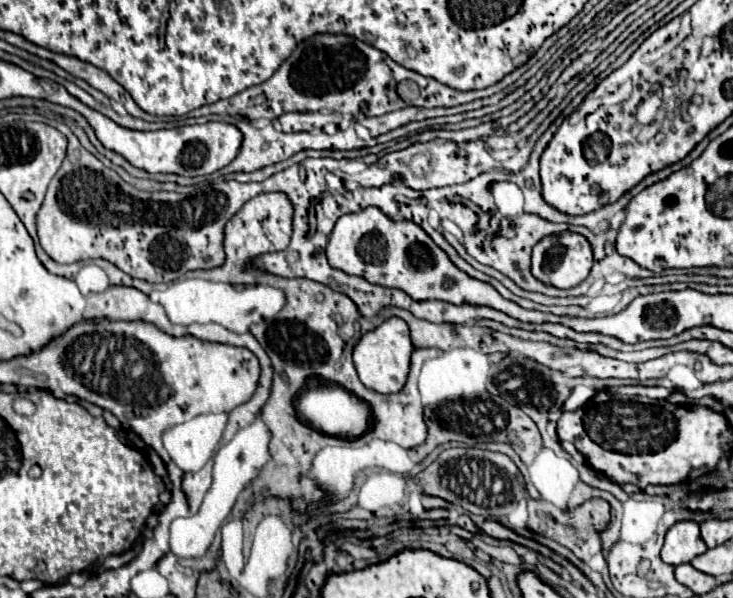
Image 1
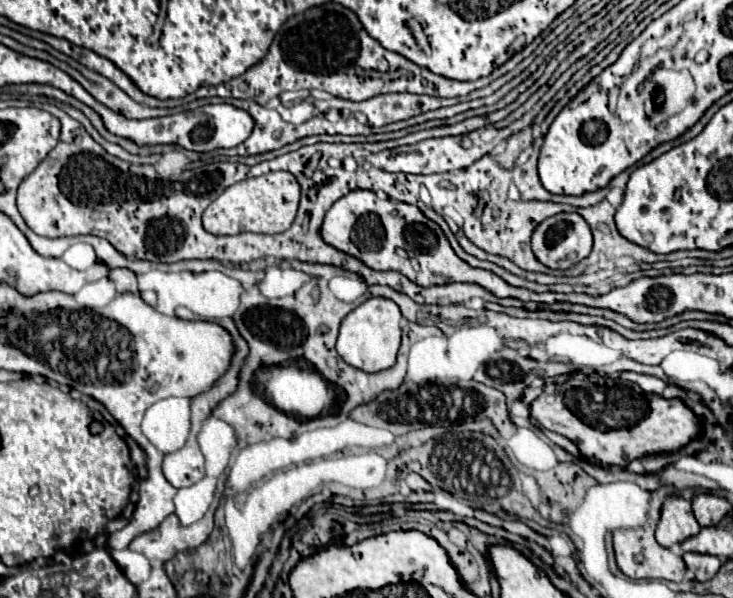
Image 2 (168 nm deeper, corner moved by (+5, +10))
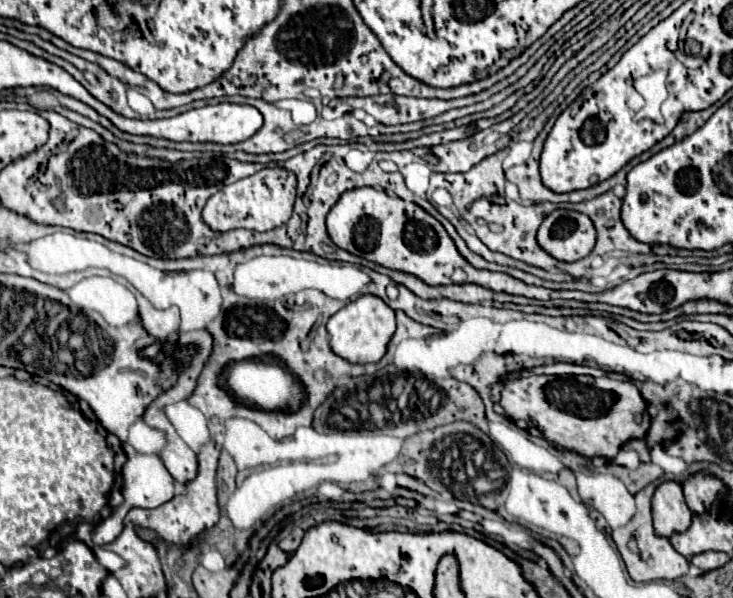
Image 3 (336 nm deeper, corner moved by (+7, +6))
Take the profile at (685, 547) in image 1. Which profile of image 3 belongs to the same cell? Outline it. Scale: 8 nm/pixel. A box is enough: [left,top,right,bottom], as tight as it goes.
[652,482,692,538]

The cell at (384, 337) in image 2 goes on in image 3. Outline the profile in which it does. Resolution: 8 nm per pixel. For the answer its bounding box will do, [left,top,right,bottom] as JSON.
[326,296,396,364]

